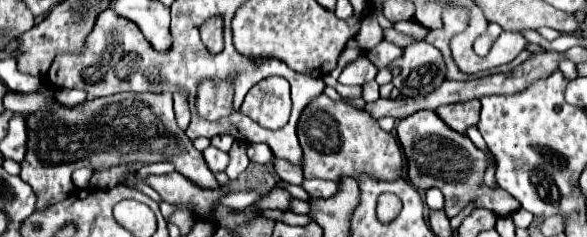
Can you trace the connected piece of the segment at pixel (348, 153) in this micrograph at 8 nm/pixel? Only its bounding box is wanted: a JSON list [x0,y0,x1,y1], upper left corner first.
[297,95,403,181]

